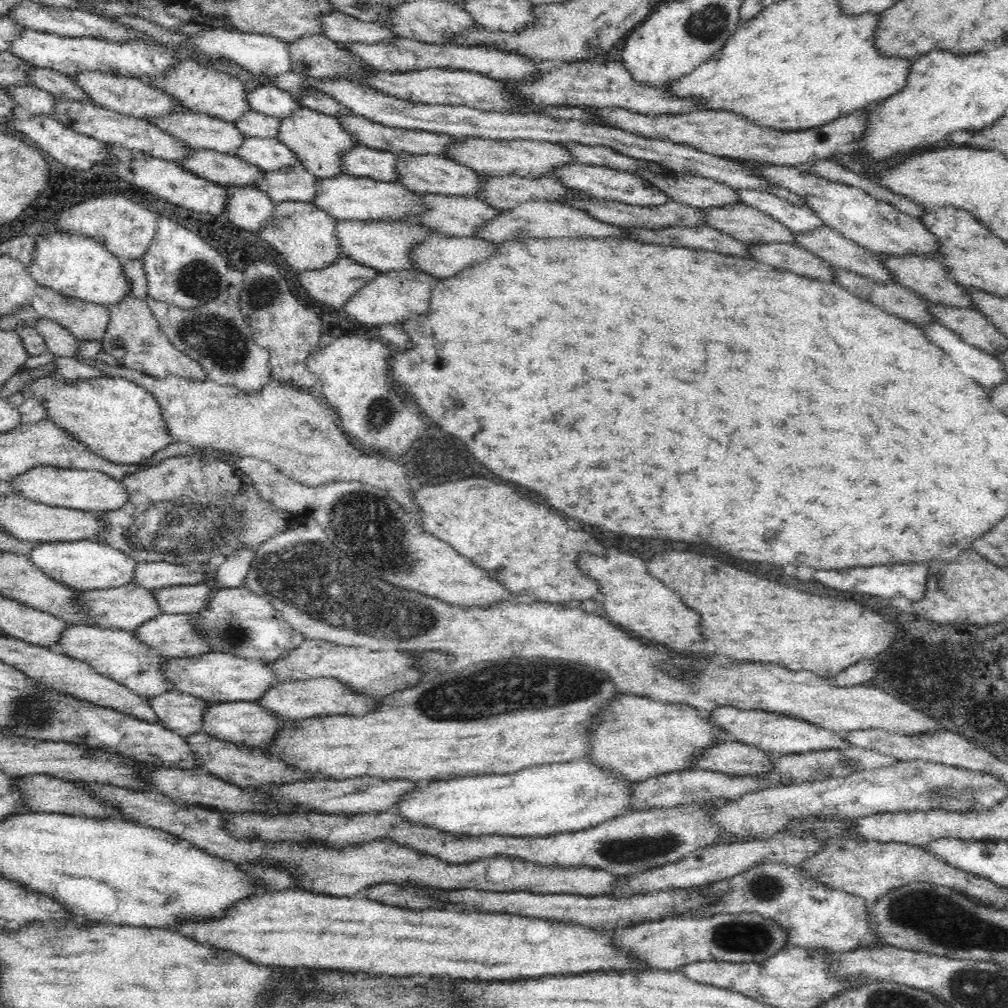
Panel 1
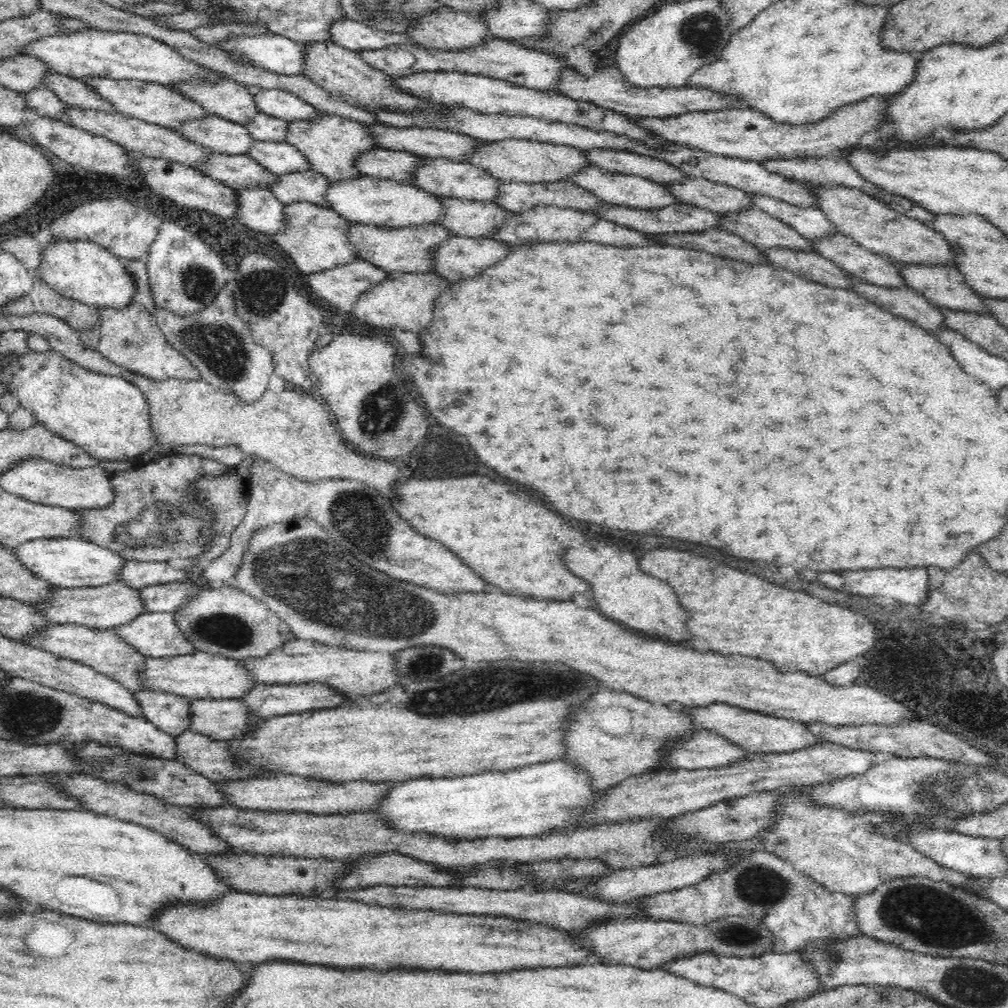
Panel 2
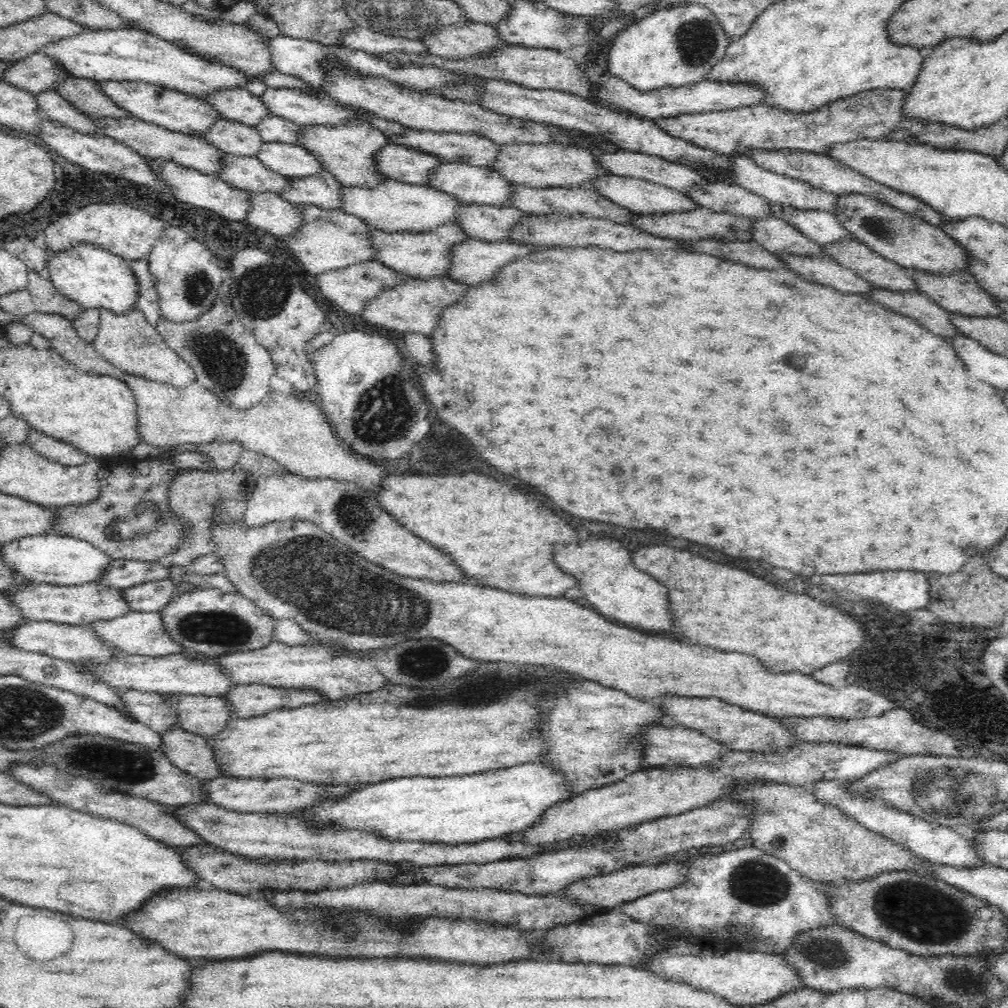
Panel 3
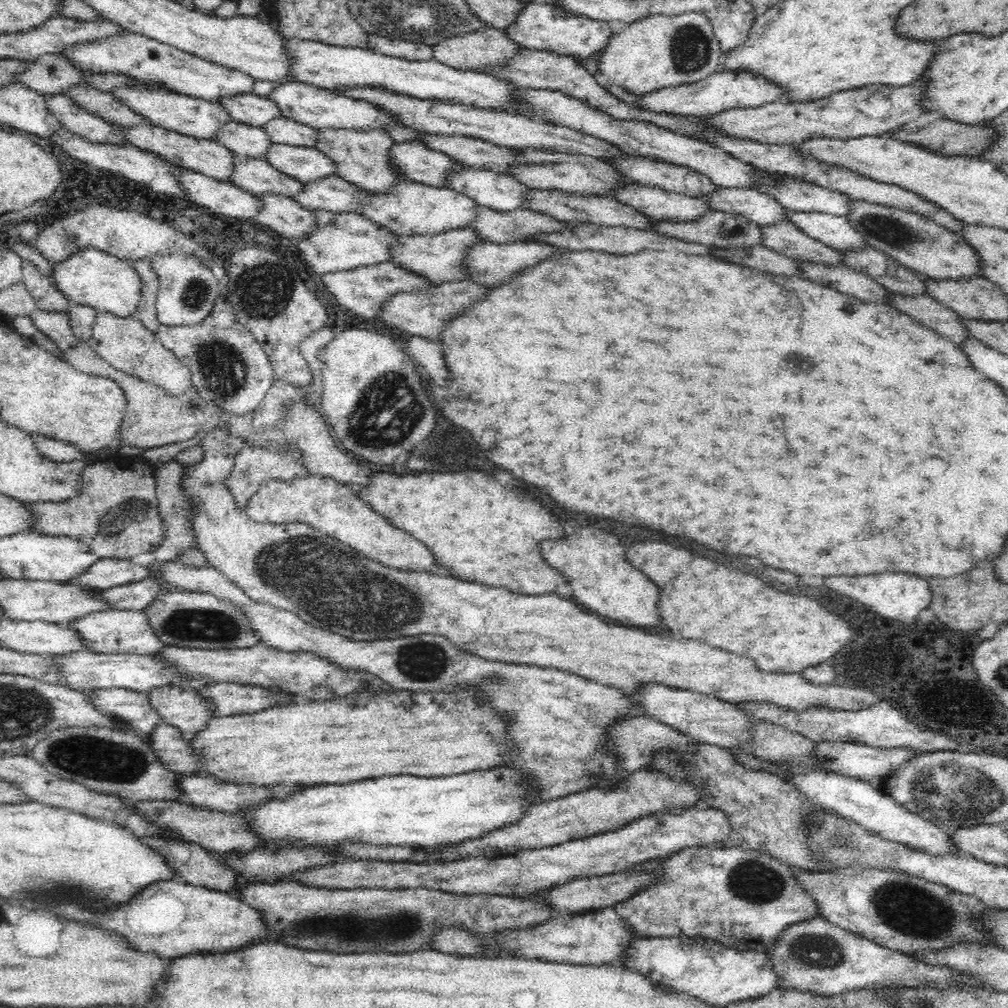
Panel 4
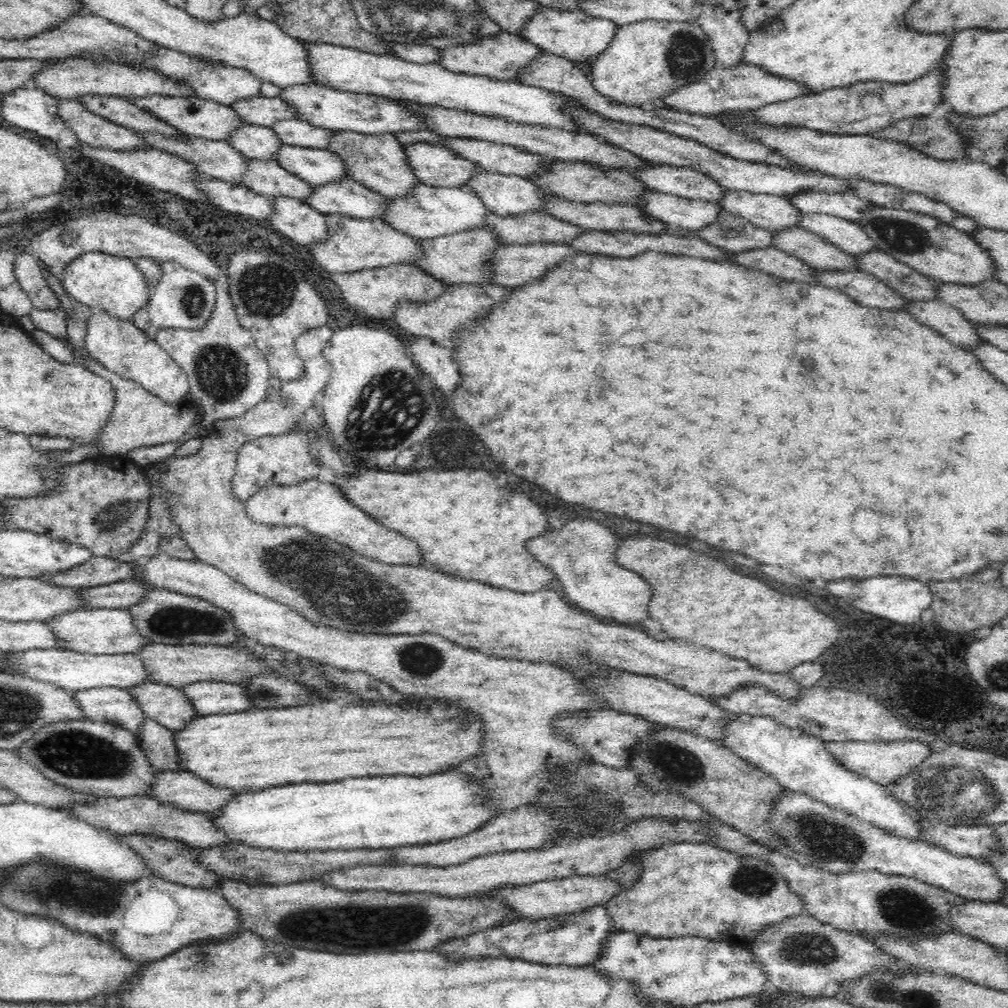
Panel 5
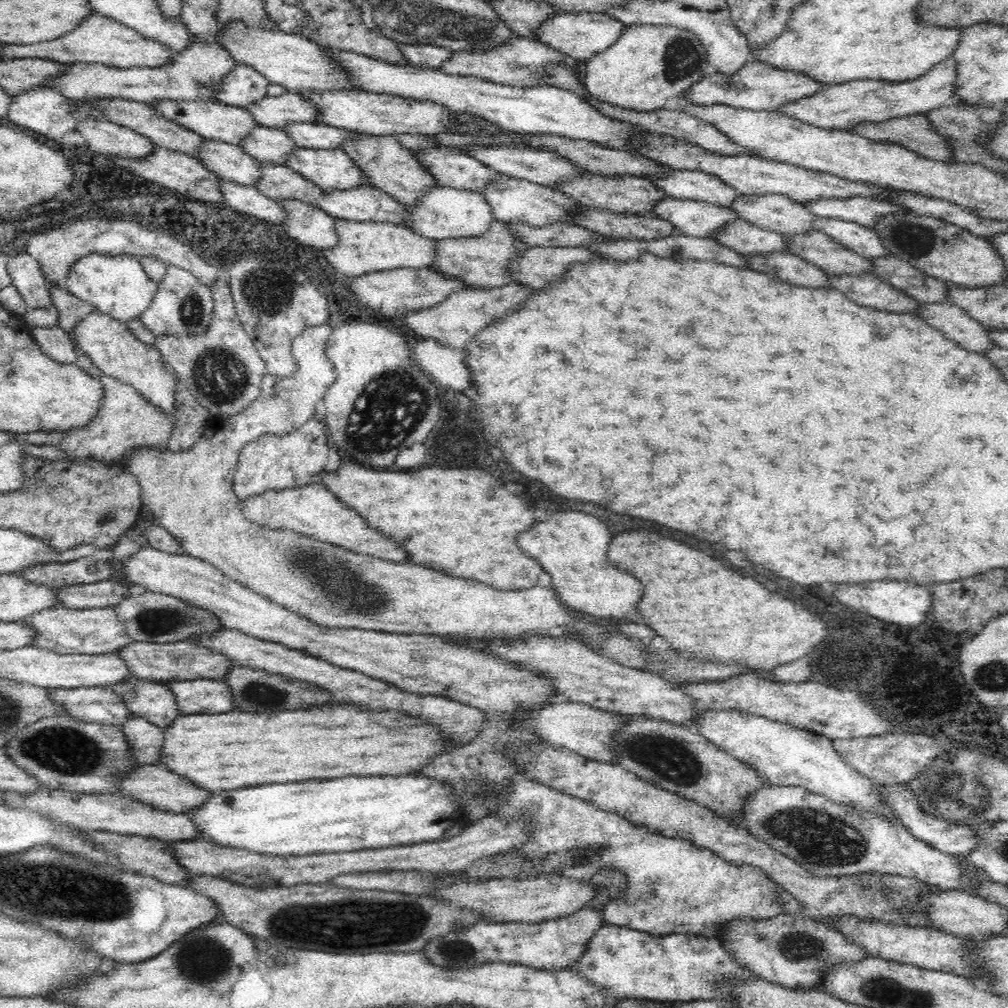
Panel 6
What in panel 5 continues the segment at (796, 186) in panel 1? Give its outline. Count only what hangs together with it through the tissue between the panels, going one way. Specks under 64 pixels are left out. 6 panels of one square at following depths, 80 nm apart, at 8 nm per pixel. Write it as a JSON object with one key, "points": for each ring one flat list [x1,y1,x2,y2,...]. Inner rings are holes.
{"points":[[866,207,855,223,868,235,876,249,887,252,937,282,979,283,993,278,991,260,970,233,956,230,927,214,888,207]]}

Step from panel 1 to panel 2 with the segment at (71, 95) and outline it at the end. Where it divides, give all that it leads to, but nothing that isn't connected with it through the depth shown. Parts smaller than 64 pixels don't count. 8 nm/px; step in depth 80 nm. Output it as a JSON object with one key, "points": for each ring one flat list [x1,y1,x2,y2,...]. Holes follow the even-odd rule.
{"points":[[48,71,40,86,49,88,66,105,89,109,112,111,113,108,88,88,84,78,72,78,54,71]]}

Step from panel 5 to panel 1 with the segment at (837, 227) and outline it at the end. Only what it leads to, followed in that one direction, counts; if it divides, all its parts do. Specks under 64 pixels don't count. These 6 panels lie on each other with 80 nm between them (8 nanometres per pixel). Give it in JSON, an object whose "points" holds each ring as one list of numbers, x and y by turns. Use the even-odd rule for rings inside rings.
{"points":[[744,187,736,189,735,194,740,203,765,212,769,217,787,226,794,234,824,225,809,206,798,206,776,193]]}

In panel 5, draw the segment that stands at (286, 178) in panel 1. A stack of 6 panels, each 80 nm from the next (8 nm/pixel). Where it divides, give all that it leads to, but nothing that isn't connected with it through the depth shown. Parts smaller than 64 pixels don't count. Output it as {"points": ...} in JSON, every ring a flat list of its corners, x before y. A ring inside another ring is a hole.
{"points":[[344,177,313,187,311,195,302,201,310,208,321,212,321,214,338,213,361,219,375,219,376,217,381,218,383,215,385,200,386,198,381,194,365,188,365,186,349,177]]}

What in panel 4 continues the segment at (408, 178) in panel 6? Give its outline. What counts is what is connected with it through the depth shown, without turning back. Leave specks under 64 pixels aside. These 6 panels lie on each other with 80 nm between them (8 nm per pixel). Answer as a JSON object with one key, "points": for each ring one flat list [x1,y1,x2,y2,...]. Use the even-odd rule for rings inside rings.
{"points":[[382,128,371,129,315,129,315,148,318,149,328,160,332,161,335,174,342,180,357,186,360,190,368,193,389,191,402,178,392,169,389,164,388,149,395,140]]}

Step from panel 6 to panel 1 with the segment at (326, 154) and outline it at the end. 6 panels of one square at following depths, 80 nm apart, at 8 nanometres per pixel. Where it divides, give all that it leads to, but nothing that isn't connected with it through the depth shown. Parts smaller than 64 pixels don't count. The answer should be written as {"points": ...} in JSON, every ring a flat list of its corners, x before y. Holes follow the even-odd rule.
{"points":[[272,137,245,138,232,154,257,166,264,173,284,170,298,161,292,150]]}

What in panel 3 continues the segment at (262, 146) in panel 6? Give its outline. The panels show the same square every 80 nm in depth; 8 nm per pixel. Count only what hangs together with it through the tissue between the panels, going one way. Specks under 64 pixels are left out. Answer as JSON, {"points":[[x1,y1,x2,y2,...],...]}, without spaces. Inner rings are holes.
{"points":[[228,119,214,121,203,133,192,134,205,140,210,146,217,148,226,157,255,155,263,140,252,126]]}

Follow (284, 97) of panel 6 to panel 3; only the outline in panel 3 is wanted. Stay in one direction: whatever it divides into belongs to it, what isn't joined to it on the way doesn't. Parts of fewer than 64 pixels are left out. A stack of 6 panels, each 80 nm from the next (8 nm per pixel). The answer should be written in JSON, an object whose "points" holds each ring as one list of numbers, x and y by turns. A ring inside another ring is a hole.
{"points":[[245,86,220,87,198,96,217,113,220,119,254,126,270,112,261,104,259,96,250,93]]}

